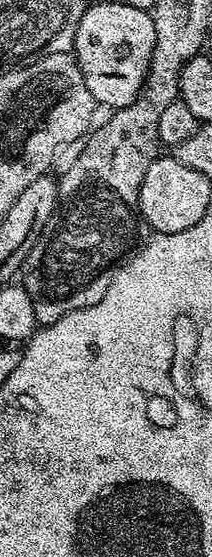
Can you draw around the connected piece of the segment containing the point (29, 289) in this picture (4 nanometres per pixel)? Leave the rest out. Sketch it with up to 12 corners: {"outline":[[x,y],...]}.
{"outline":[[193,50],[84,139],[19,271],[38,327],[103,300]]}

